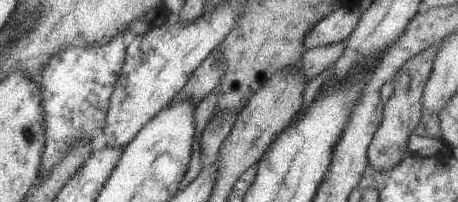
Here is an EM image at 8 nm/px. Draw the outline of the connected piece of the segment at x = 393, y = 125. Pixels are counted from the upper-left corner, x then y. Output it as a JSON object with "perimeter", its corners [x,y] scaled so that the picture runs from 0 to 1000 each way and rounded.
{"perimeter":[[[943,223],[910,257],[860,361],[856,381],[858,460],[838,510],[838,584],[803,728],[806,812],[812,817],[814,837],[823,847],[854,837],[889,757],[893,673],[906,649],[919,589],[919,485],[956,243],[959,223]]]}

